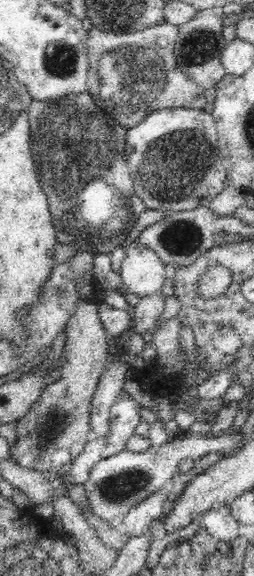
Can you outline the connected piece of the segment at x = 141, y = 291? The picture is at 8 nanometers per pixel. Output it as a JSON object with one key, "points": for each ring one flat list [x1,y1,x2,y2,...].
{"points":[[138,241,128,243,119,275,123,289,138,297,152,295,160,291,165,280,165,264,159,255,138,245]]}

